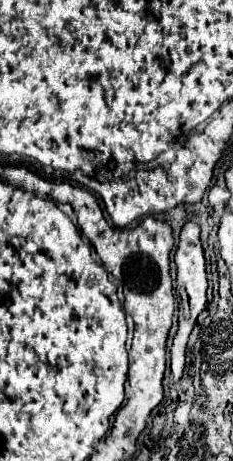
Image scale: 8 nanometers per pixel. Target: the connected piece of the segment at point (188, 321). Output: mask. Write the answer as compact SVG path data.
M186 221L182 231L180 231L180 241L178 241L178 249L176 249L176 255L174 255L174 261L176 261L176 267L178 267L178 275L176 275L176 283L180 287L186 289L186 295L188 295L188 305L184 305L182 309L178 309L178 333L174 337L174 343L172 343L172 349L170 349L170 369L172 369L172 379L178 381L182 377L182 371L184 371L184 349L186 349L186 341L188 341L188 335L196 323L196 317L204 311L206 307L206 259L204 251L202 251L202 243L200 243L200 225L196 221Z

